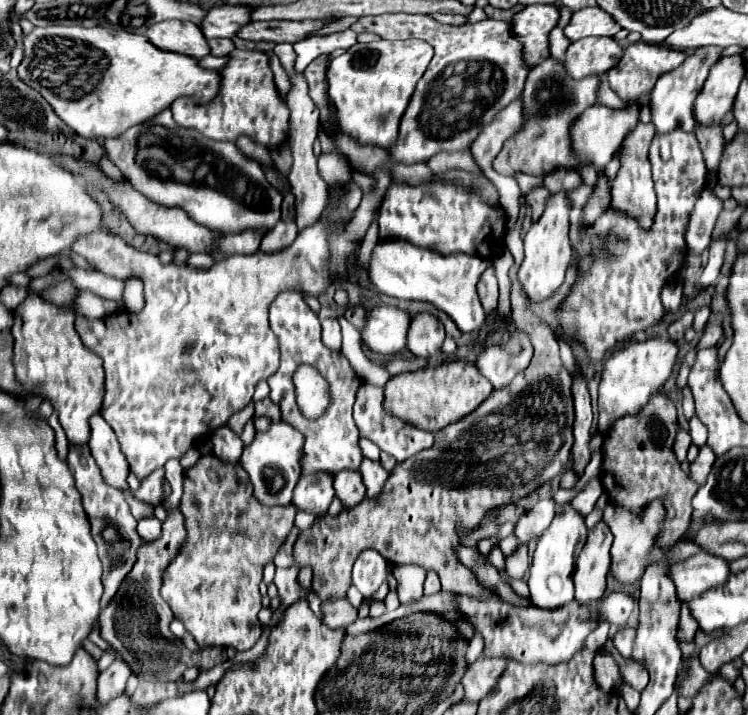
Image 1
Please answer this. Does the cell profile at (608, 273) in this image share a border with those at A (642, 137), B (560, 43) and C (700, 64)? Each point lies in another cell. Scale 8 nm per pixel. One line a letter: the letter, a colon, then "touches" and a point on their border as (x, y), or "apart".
A: touches (654, 191)
B: apart
C: touches (674, 130)

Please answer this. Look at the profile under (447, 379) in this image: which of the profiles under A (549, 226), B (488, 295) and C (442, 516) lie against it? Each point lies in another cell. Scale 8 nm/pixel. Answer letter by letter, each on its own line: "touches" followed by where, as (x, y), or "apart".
A: apart
B: apart
C: touches (475, 409)

